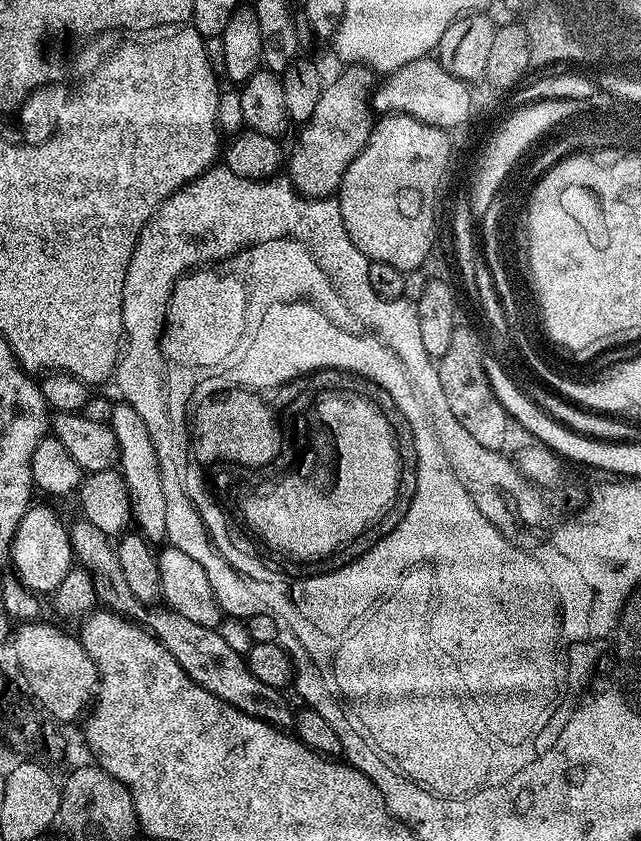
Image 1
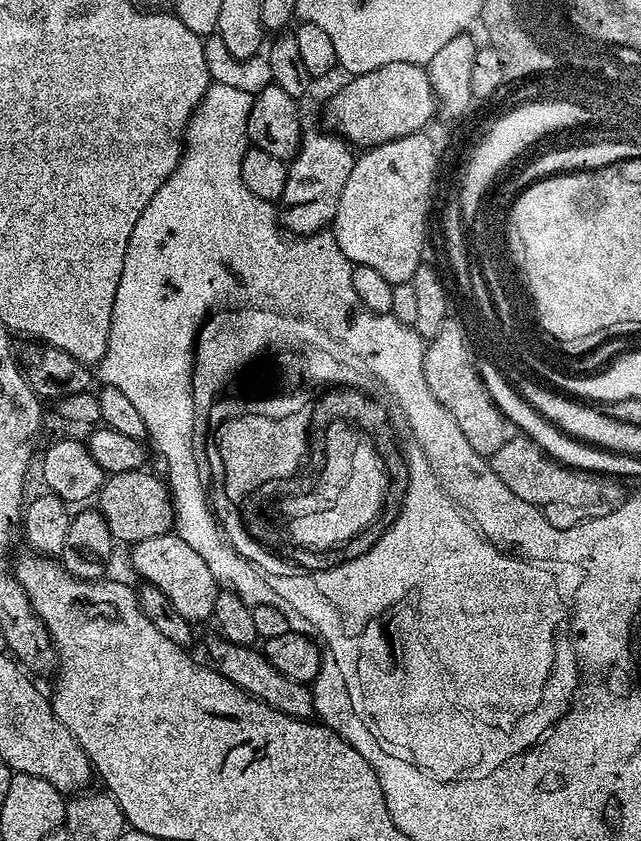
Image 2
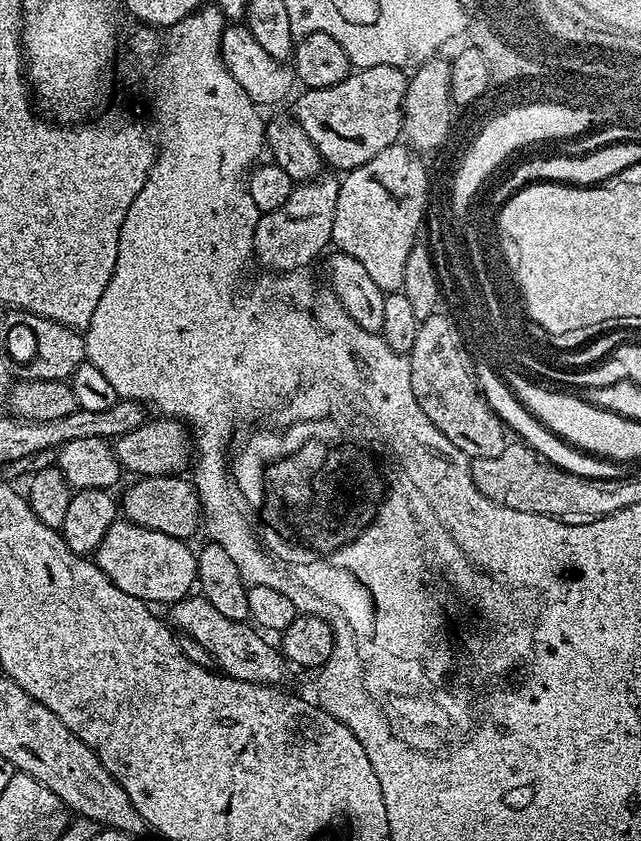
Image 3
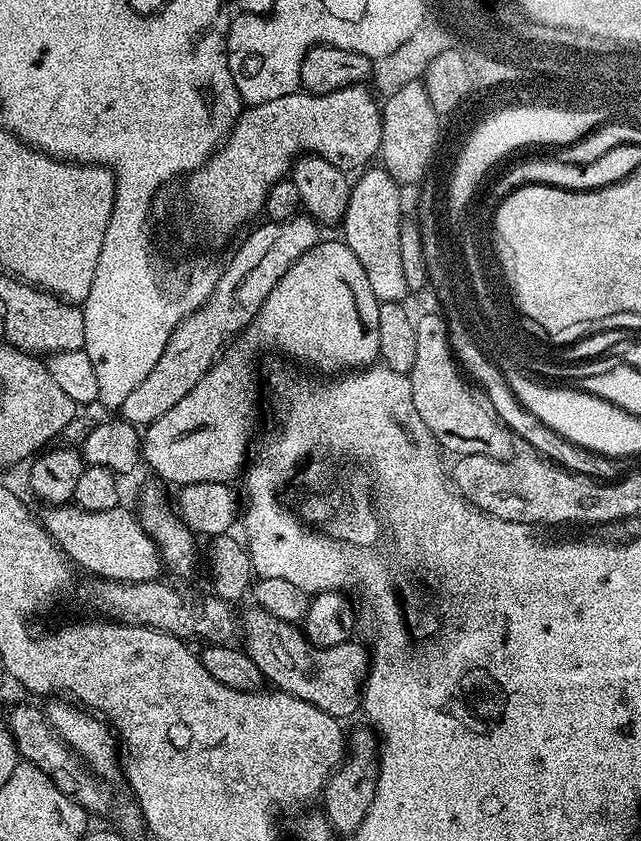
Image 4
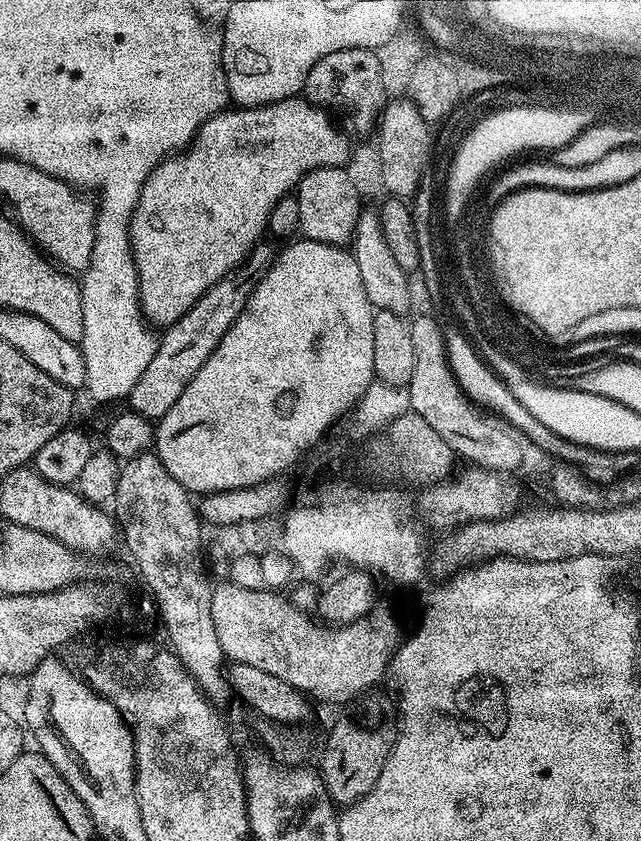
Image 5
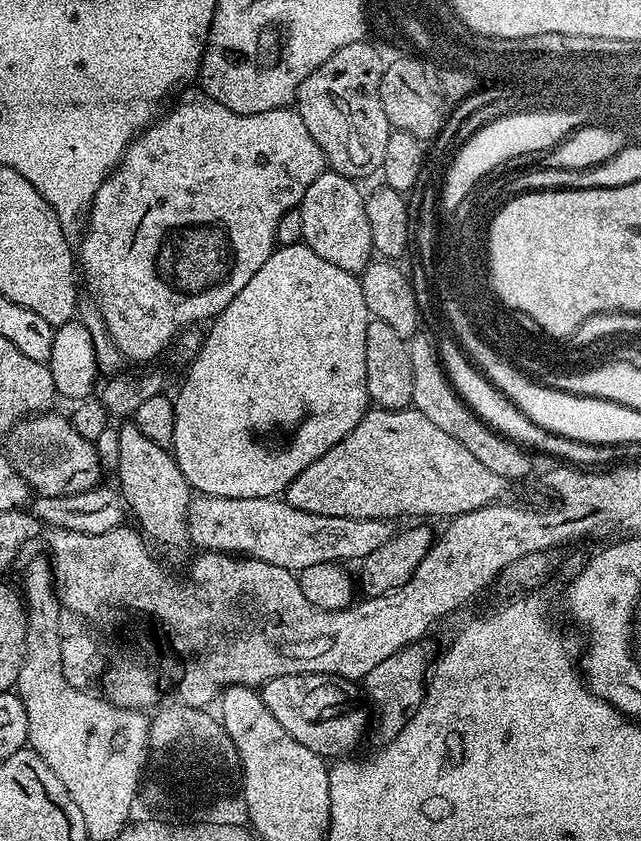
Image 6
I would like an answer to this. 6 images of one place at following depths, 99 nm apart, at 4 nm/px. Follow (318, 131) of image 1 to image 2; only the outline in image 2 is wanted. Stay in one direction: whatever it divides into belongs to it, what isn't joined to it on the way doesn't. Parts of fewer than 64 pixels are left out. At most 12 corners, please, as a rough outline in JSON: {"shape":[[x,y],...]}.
{"shape":[[305,131],[278,201],[284,231],[335,221],[353,145]]}

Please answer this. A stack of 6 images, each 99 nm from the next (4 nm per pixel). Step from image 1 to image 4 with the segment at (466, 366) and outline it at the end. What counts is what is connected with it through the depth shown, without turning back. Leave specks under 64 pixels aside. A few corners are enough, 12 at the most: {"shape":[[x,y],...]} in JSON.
{"shape":[[444,316],[415,321],[408,381],[441,449],[495,460],[518,440],[457,363]]}

